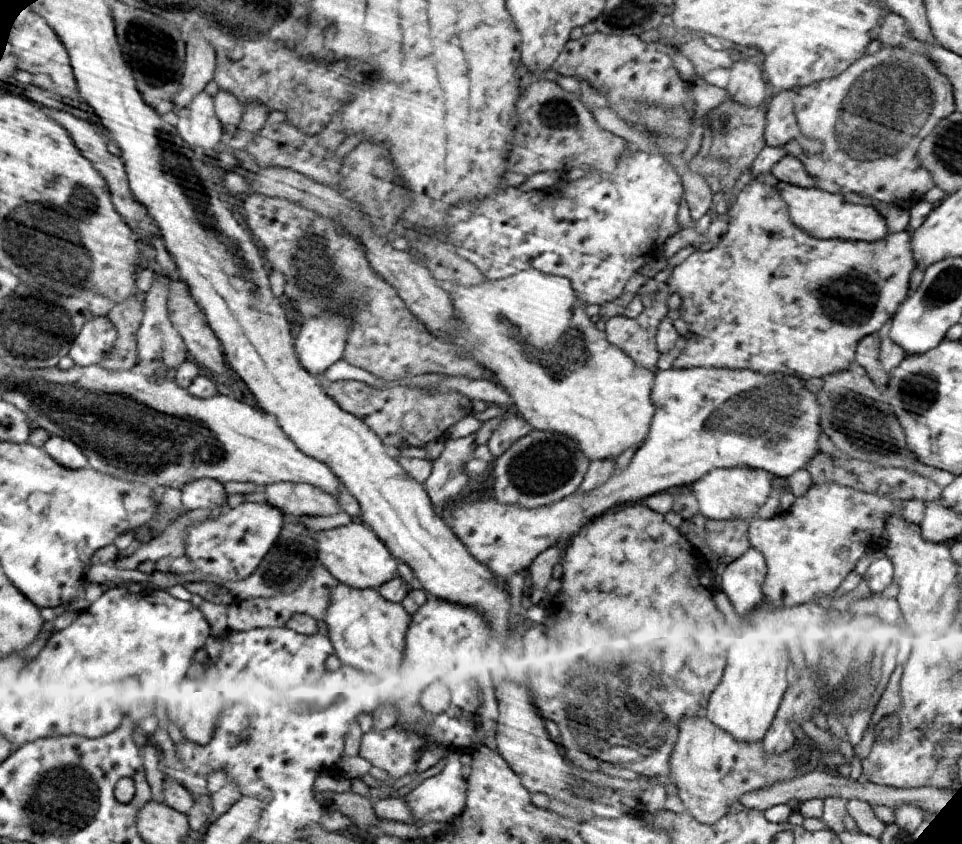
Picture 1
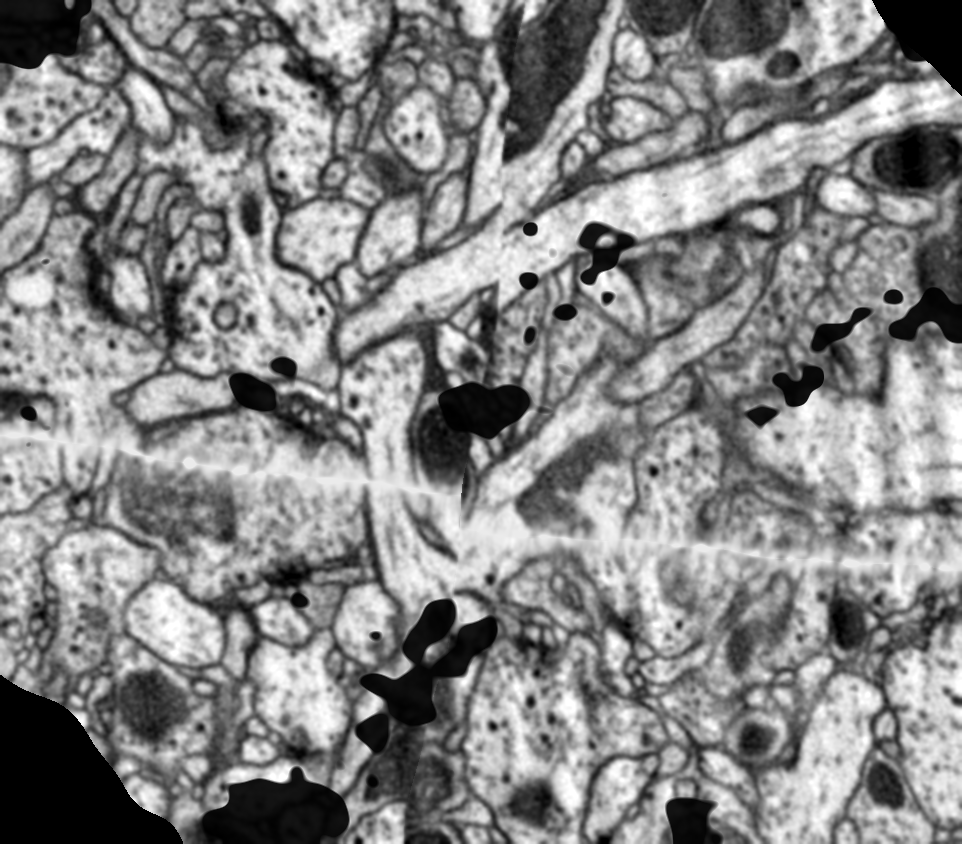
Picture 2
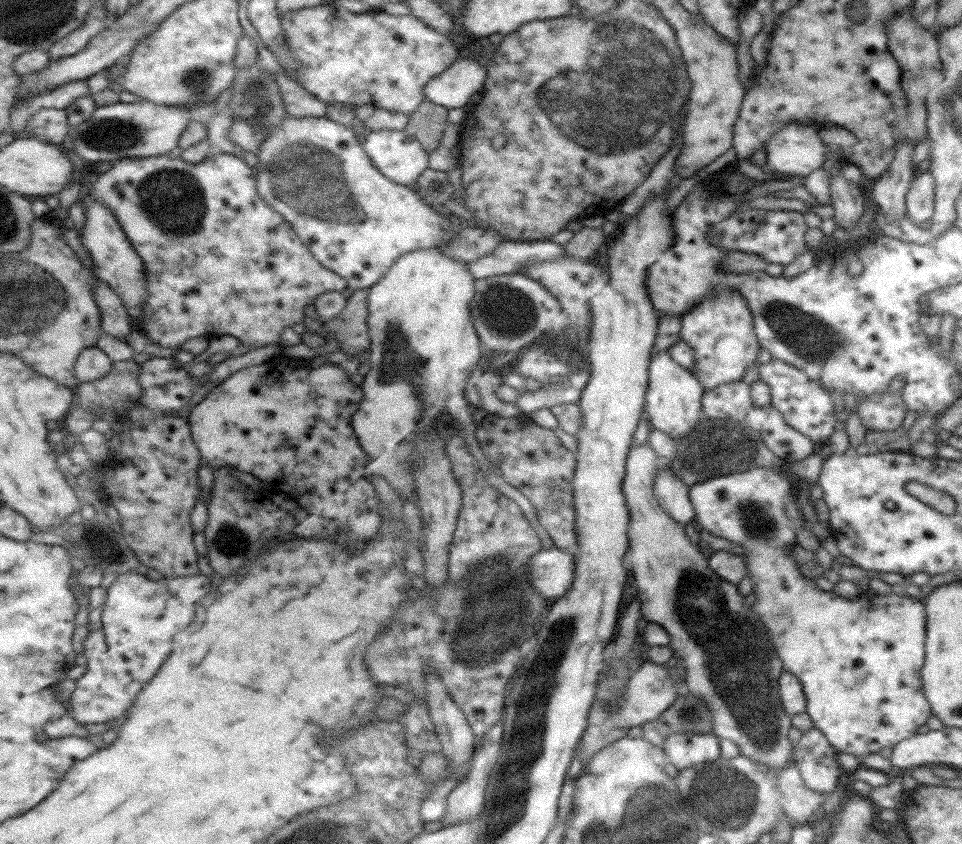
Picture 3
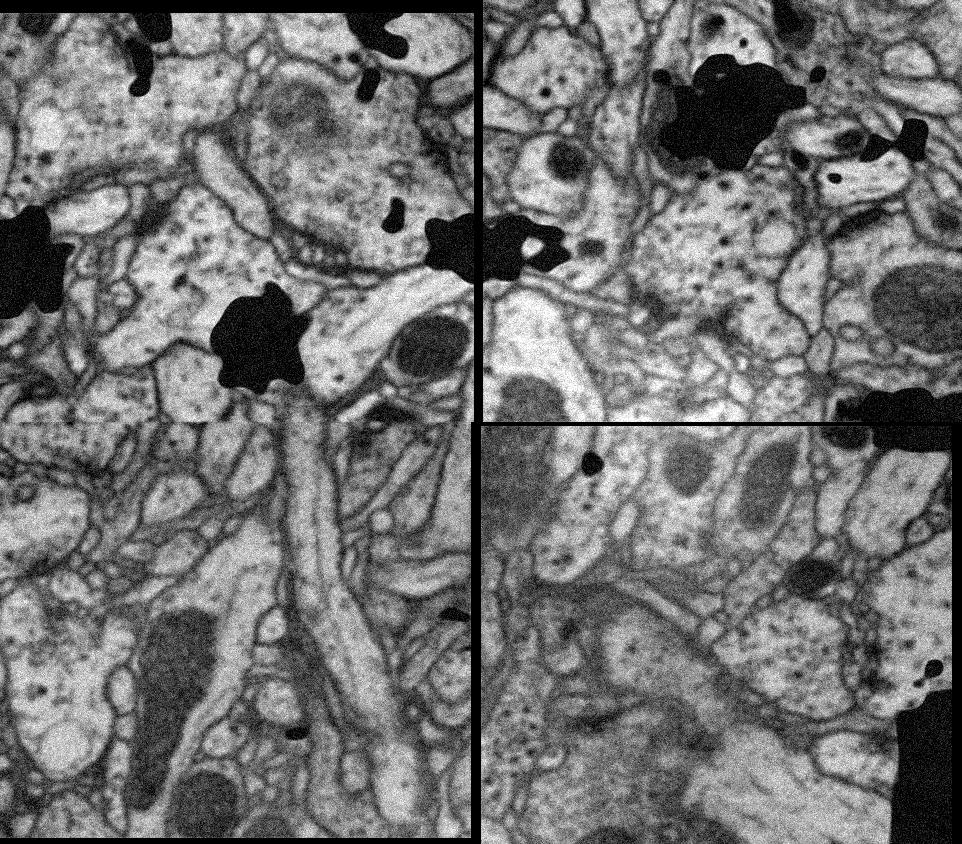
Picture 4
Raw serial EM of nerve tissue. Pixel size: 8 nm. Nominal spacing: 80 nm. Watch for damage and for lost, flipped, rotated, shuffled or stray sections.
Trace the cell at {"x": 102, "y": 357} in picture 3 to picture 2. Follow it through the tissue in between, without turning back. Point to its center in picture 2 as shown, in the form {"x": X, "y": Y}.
{"x": 718, "y": 766}

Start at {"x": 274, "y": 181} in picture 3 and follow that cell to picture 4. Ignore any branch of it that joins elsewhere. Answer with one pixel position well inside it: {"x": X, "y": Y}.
{"x": 335, "y": 348}

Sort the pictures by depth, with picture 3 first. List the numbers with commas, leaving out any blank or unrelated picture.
3, 1, 2, 4

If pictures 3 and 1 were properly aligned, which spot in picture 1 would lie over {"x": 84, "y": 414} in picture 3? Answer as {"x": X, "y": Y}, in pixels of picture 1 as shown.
{"x": 748, "y": 89}

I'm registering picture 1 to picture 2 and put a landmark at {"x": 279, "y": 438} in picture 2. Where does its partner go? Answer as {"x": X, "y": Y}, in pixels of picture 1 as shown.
{"x": 567, "y": 629}

